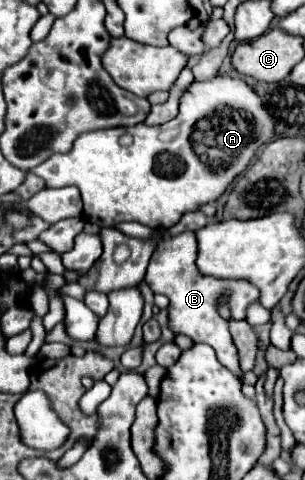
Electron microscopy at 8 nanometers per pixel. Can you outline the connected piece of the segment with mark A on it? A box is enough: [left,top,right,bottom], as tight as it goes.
[32,76,274,228]

